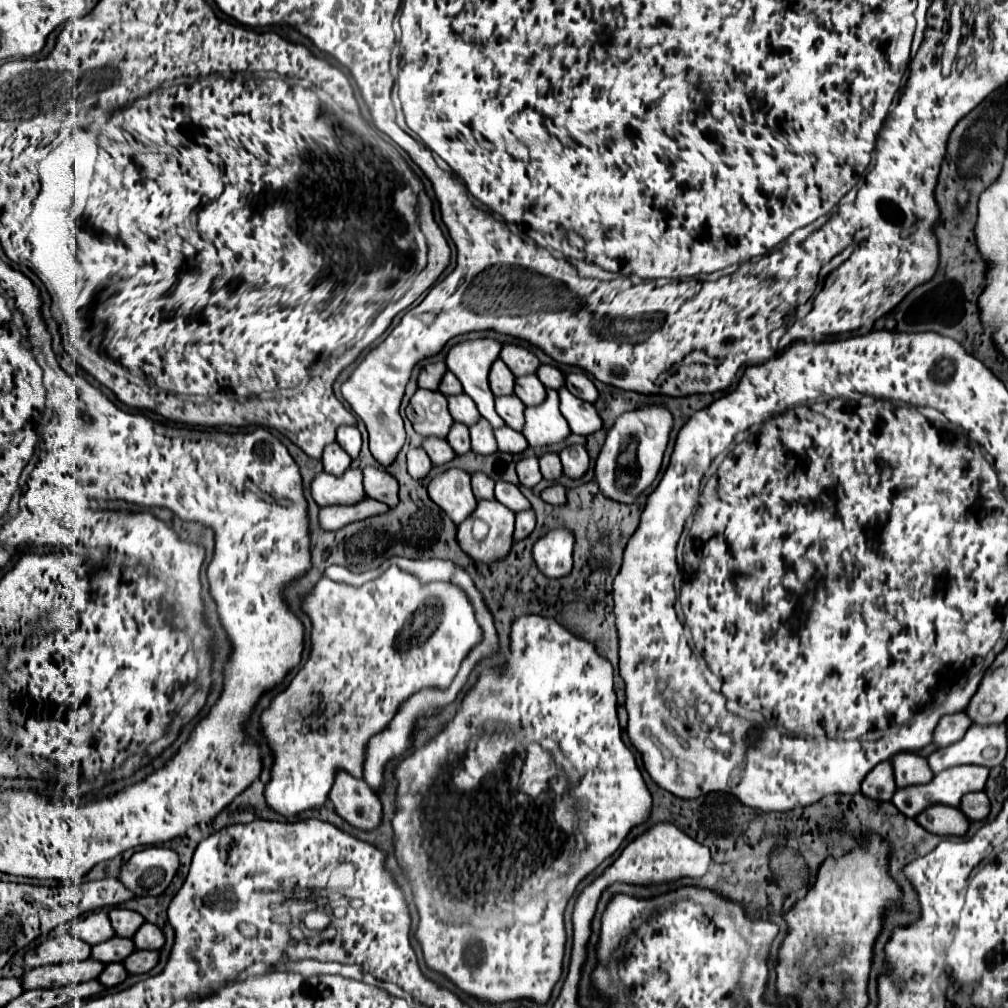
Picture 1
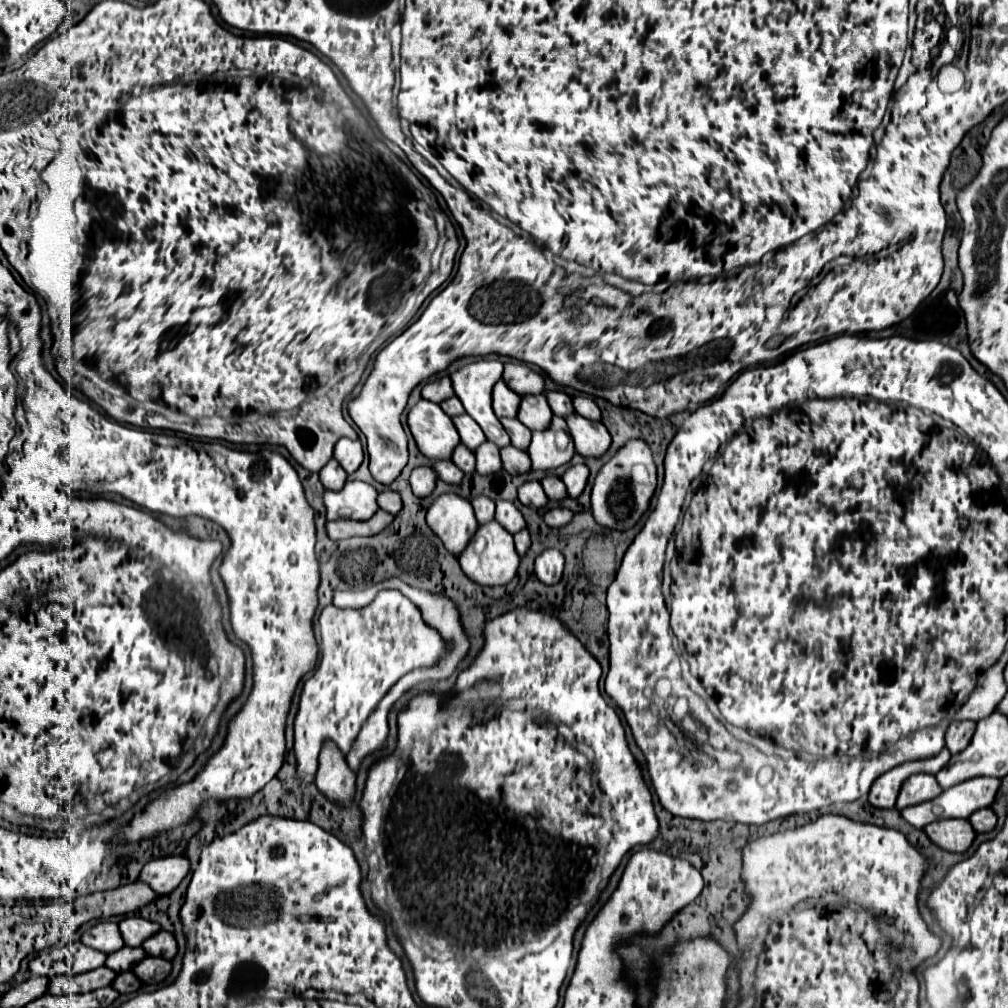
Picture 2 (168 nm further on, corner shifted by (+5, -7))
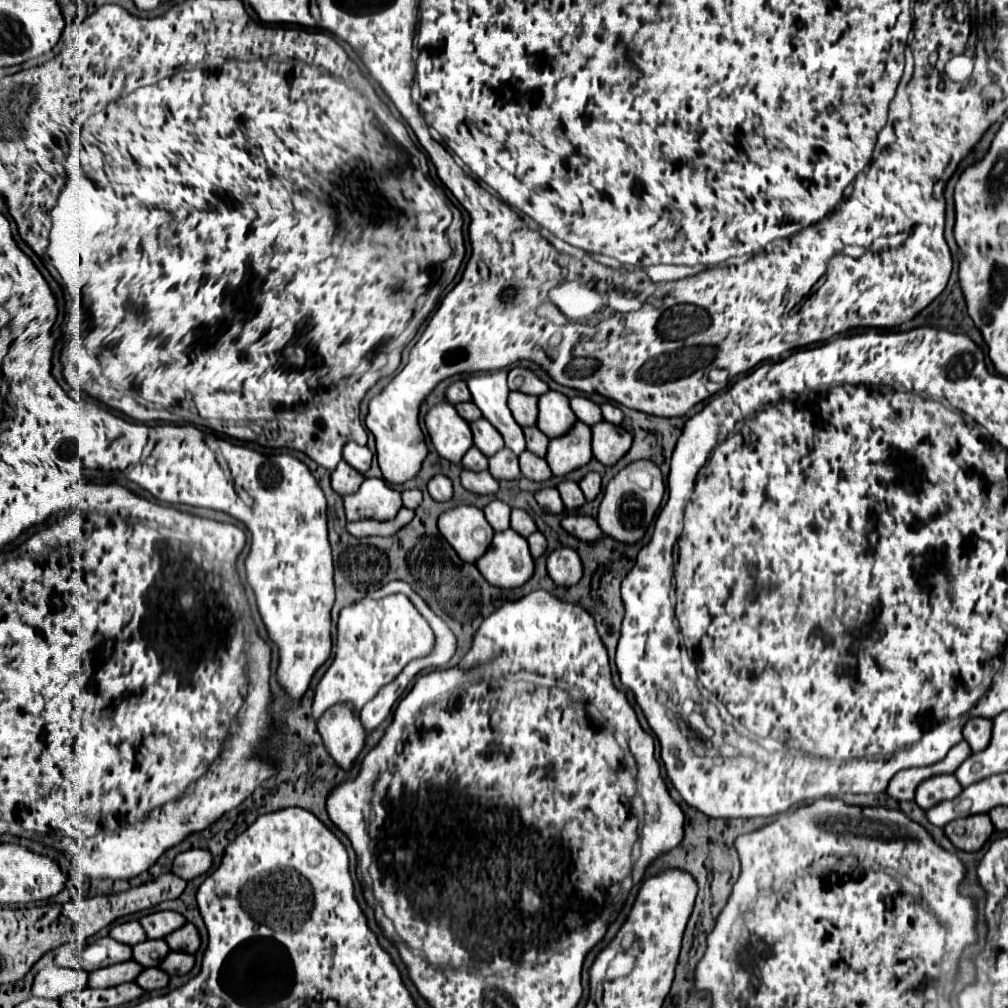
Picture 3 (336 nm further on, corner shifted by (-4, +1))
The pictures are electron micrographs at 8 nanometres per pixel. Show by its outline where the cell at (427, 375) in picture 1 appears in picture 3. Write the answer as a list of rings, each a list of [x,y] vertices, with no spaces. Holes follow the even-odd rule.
[[[462,380],[454,382],[454,384],[448,388],[446,398],[448,398],[448,402],[450,402],[450,404],[460,404],[460,402],[470,402],[470,400],[472,400],[470,390],[468,390],[466,382],[462,382]]]

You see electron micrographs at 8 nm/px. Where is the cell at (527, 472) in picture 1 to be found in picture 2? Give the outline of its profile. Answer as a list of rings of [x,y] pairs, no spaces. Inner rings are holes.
[[[529,480],[519,486],[519,500],[525,506],[537,506],[537,508],[547,504],[547,496],[537,480]]]

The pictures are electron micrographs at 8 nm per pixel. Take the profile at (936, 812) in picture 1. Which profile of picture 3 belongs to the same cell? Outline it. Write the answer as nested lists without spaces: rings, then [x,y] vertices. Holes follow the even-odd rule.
[[[978,814],[978,816],[954,820],[950,826],[944,828],[944,832],[956,848],[966,850],[966,852],[976,852],[992,836],[994,826],[992,826],[988,814]],[[958,828],[966,828],[966,834],[958,834]]]

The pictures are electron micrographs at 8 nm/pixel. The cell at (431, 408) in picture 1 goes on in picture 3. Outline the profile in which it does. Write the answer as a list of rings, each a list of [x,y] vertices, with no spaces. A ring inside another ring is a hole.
[[[448,402],[434,406],[426,414],[426,426],[438,454],[454,464],[460,464],[462,456],[472,446],[472,432],[454,406]]]

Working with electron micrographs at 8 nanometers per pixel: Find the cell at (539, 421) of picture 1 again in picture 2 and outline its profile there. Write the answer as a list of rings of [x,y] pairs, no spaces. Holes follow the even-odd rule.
[[[553,416],[549,428],[533,430],[533,438],[531,438],[527,454],[531,456],[531,462],[533,462],[535,470],[557,468],[557,466],[561,466],[561,464],[565,464],[565,462],[569,462],[573,458],[575,448],[573,448],[571,440],[569,440],[565,450],[557,448],[557,442],[555,442],[555,432],[557,430],[565,430],[567,432],[565,420],[561,416]]]

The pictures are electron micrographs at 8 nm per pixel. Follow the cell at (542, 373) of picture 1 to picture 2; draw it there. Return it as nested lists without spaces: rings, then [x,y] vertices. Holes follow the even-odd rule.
[[[543,390],[551,410],[557,414],[557,416],[567,416],[569,412],[573,412],[573,404],[571,404],[571,398],[565,394],[565,392],[559,392],[559,390]]]

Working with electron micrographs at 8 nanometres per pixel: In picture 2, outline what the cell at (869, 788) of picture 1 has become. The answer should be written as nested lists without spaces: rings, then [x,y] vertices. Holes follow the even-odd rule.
[[[943,748],[937,756],[929,758],[929,760],[911,760],[905,764],[899,764],[897,768],[887,770],[885,774],[881,774],[871,790],[869,790],[869,804],[875,808],[895,808],[895,800],[901,788],[901,782],[911,776],[911,774],[919,774],[919,772],[927,772],[927,774],[935,774],[939,772],[943,766],[947,766],[951,754],[947,748]]]

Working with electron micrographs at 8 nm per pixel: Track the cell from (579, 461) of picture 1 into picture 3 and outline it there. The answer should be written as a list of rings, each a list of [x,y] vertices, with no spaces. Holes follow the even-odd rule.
[[[588,472],[582,478],[580,488],[582,488],[582,492],[584,492],[584,496],[586,496],[588,502],[592,502],[600,494],[600,484],[602,484],[602,480],[600,480],[600,474],[596,474],[596,472]]]

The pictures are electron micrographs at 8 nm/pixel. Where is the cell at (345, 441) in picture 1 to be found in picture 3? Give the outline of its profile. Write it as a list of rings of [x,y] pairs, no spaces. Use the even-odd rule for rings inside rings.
[[[348,442],[344,446],[344,460],[360,474],[366,474],[370,468],[370,462],[372,462],[372,452],[366,446],[358,446],[354,442]]]

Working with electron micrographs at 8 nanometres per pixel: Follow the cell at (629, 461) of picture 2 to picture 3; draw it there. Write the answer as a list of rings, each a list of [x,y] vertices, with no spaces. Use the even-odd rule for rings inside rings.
[[[640,460],[626,466],[606,486],[604,500],[598,512],[598,524],[602,532],[622,544],[640,542],[660,508],[662,496],[664,496],[664,480],[656,464],[650,464],[650,460]]]

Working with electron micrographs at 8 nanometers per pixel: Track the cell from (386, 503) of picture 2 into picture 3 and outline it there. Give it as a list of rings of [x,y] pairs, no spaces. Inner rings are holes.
[[[406,490],[406,492],[402,492],[402,502],[406,508],[416,510],[422,502],[422,492],[420,490]]]

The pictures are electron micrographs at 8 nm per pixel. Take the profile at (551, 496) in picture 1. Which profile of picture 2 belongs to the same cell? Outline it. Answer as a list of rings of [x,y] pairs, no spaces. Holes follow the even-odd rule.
[[[557,506],[557,508],[547,510],[543,518],[545,518],[545,522],[547,522],[549,526],[559,528],[559,526],[565,526],[565,524],[573,518],[573,512],[571,512],[569,508],[561,508],[561,506]]]

